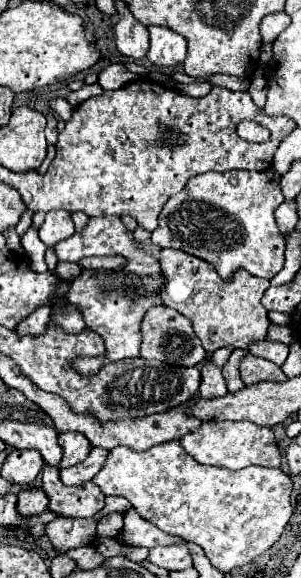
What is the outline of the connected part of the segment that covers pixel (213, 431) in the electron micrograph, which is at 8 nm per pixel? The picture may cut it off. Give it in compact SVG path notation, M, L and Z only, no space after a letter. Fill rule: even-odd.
M206 421L200 429L184 435L180 439L188 455L192 455L202 465L218 465L226 469L244 469L248 465L260 467L280 467L282 455L270 427L258 427L250 421Z

